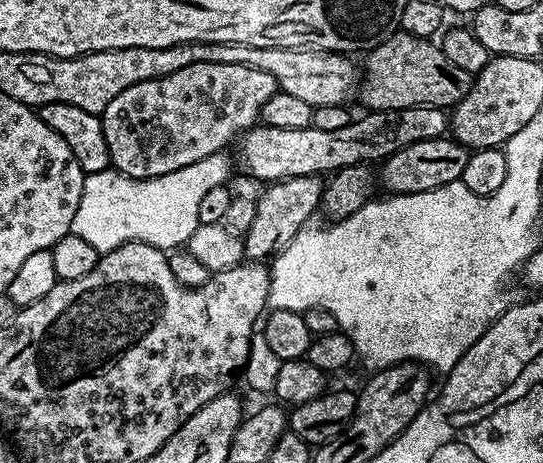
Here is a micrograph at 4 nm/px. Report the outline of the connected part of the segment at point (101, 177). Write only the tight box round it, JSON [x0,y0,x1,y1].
[71,153,231,252]

